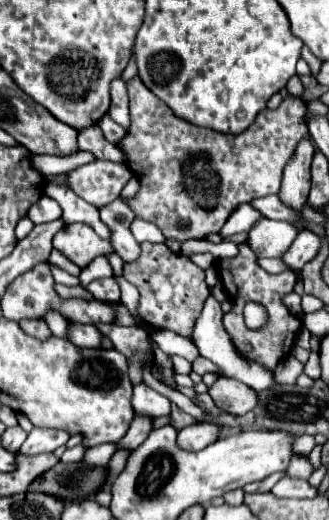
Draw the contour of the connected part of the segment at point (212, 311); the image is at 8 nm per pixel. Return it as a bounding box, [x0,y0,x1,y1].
[192,296,276,392]

